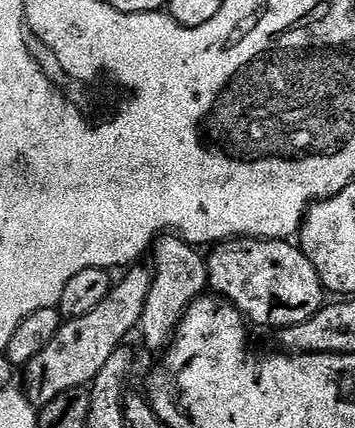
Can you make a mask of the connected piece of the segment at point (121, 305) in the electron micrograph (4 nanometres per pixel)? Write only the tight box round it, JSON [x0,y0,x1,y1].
[24,266,152,406]

